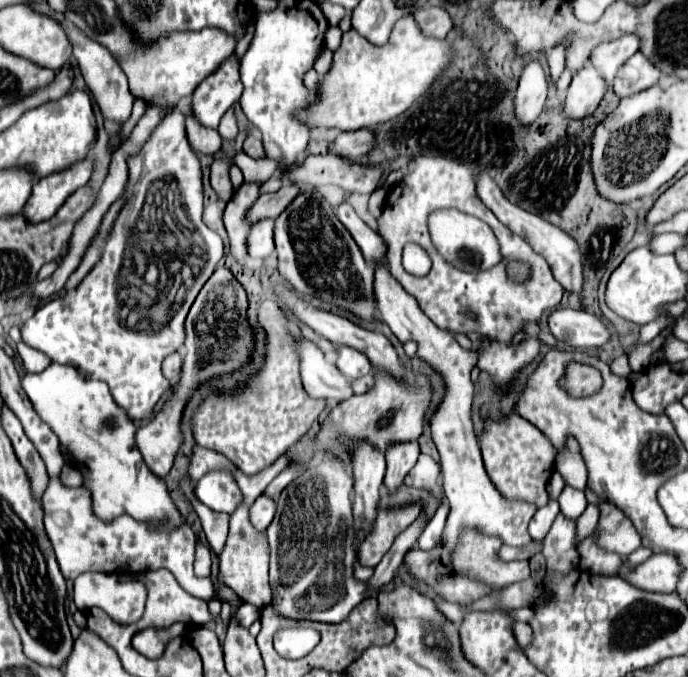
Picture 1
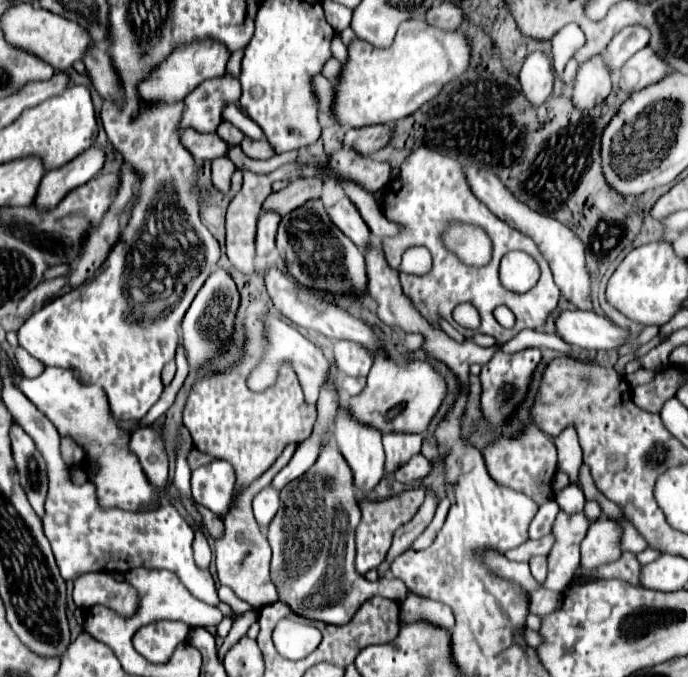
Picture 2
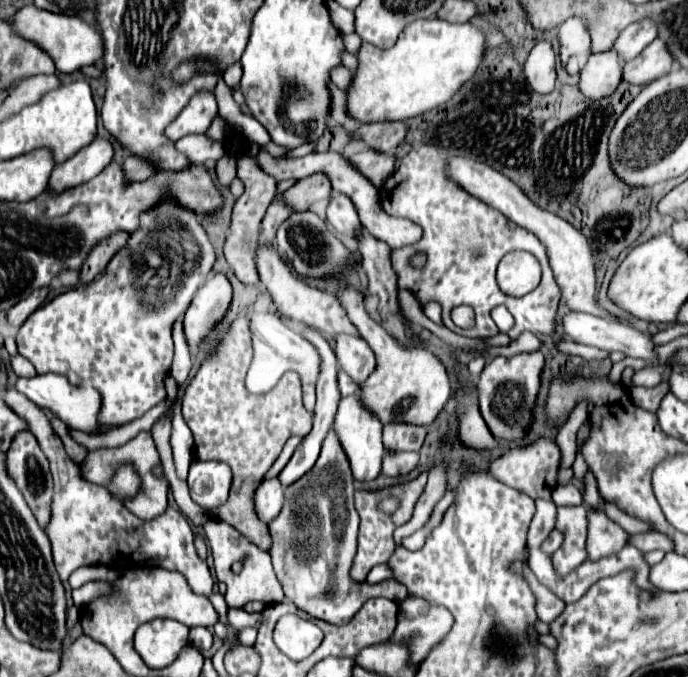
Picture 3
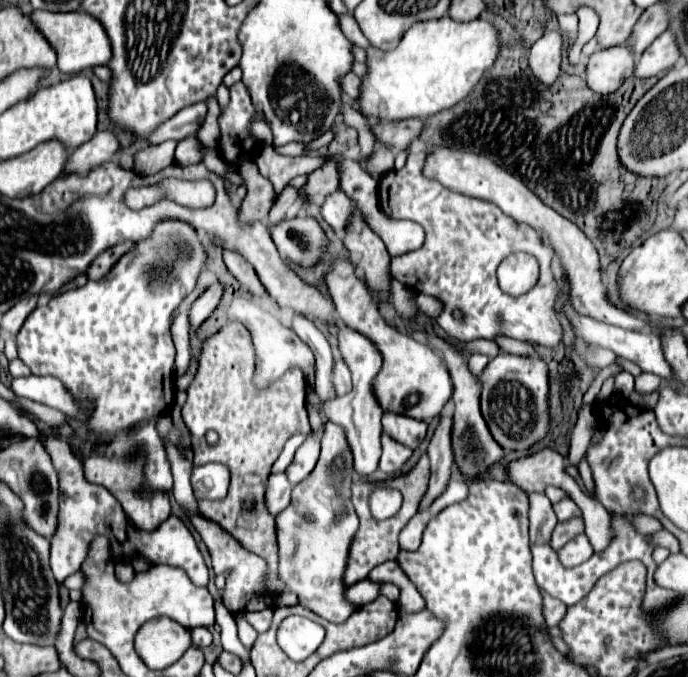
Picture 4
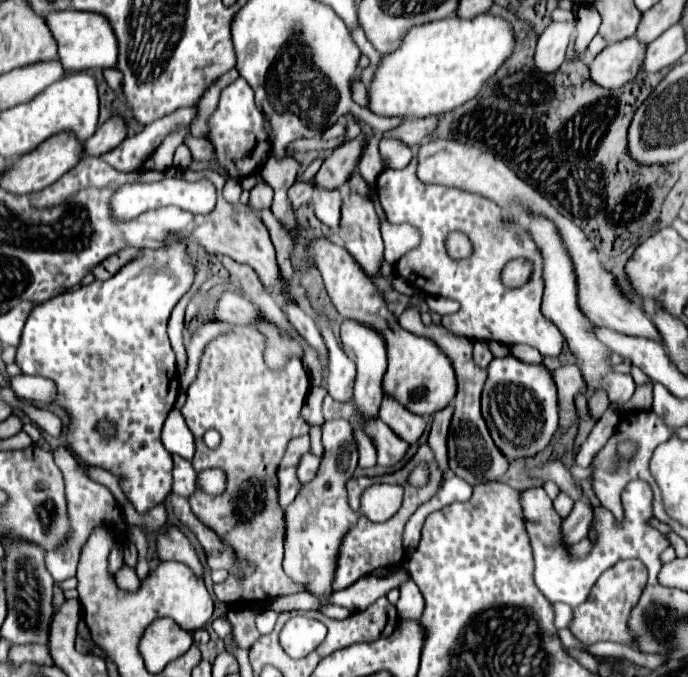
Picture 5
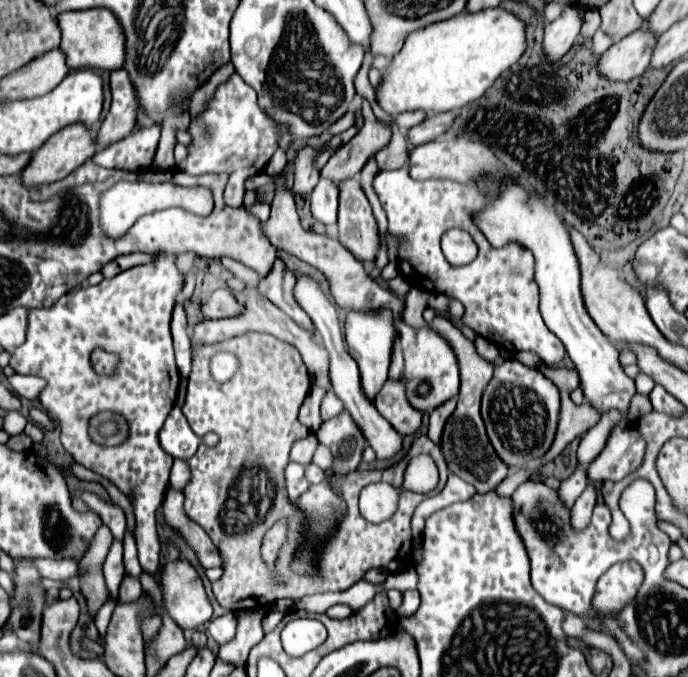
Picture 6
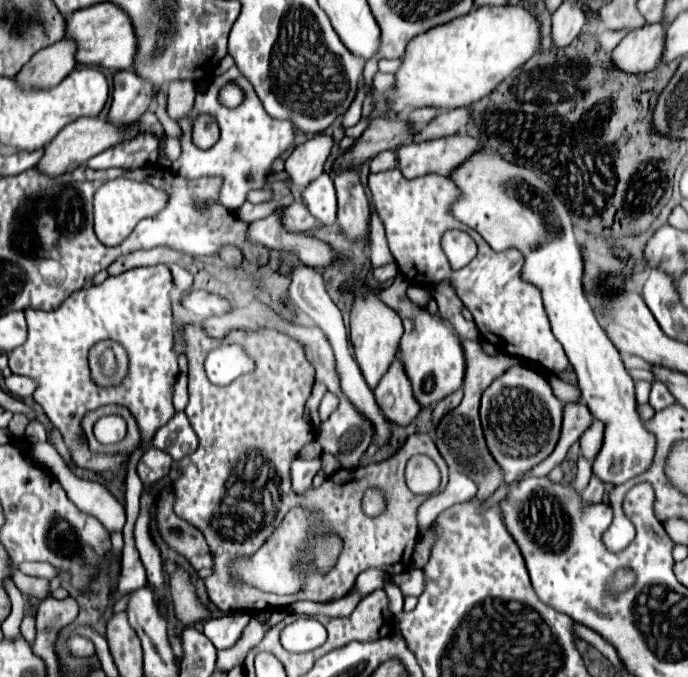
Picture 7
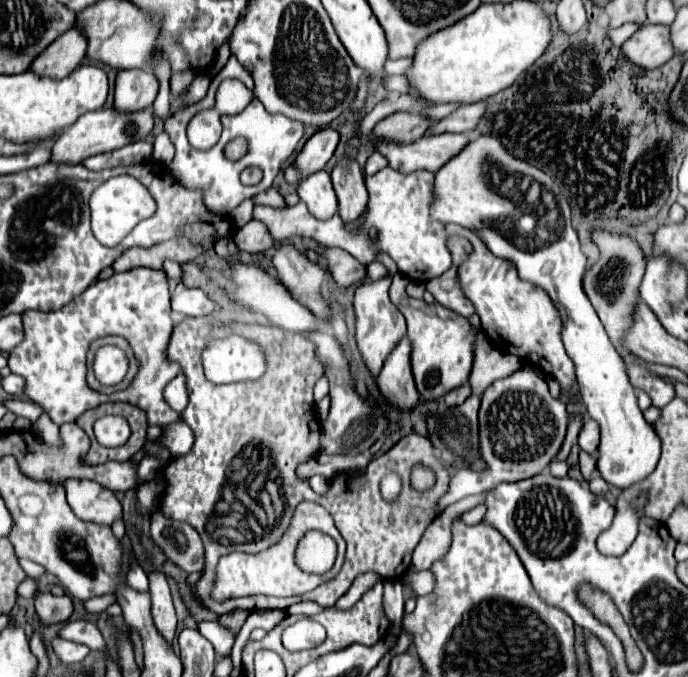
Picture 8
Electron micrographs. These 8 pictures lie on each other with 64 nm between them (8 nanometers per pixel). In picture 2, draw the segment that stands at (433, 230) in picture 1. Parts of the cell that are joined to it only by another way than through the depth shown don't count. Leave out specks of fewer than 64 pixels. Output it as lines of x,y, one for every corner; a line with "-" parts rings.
446,224
442,240
446,248
450,248
462,262
466,262
466,266
480,266
490,262
490,238
474,224

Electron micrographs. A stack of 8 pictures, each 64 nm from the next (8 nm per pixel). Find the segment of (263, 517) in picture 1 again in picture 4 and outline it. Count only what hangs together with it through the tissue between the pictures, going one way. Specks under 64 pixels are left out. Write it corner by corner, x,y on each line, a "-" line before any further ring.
284,472
282,474
270,474
266,482
266,508
270,510
272,516
276,516
280,510
284,510
290,502
290,482
286,480

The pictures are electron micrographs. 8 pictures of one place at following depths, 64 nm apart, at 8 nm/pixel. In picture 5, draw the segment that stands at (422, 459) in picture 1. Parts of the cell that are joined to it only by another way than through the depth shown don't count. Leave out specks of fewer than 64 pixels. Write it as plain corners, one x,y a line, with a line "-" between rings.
372,420
366,424
366,432
372,436
376,450
378,450
378,464
388,468
394,466
396,462
400,462
404,458
404,454
408,452
408,442
404,442
402,438
398,438
384,422
380,420

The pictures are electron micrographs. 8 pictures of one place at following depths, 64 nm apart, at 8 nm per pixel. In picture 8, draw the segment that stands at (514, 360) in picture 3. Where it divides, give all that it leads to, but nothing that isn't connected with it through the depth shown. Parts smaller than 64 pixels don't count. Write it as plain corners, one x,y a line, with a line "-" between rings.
520,368
508,378
496,380
484,390
480,406
480,450
488,464
488,470
460,470
450,478
448,492
436,502
436,516
446,506
462,500
470,494
480,494
486,488
502,482
518,482
544,472
550,460
558,454
568,426
566,404
552,398
548,384
532,368

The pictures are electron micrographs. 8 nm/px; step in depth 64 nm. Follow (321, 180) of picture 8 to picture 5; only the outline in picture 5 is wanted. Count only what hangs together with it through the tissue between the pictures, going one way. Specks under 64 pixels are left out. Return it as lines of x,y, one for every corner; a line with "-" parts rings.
318,190
314,200
314,212
318,220
322,220
330,228
340,226
340,208
342,208
342,194
340,190

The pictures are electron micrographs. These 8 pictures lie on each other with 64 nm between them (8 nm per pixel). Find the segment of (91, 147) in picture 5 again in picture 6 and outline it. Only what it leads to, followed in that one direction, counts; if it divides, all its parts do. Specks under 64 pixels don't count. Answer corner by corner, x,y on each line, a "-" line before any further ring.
120,68
110,72
110,80
112,80
114,102
108,116
104,118
104,122
96,132
98,148
106,148
126,138
132,132
136,124
136,114
138,114
138,100
128,74

